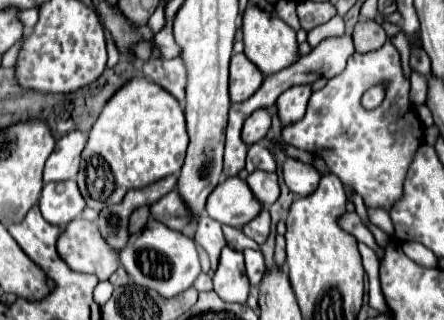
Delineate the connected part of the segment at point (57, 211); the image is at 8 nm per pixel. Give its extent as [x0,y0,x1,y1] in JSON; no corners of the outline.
[39,181,85,227]

